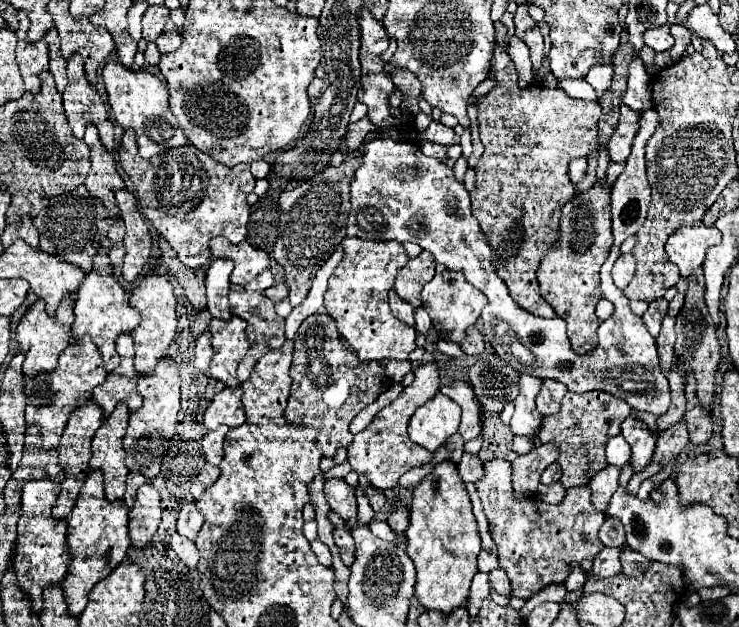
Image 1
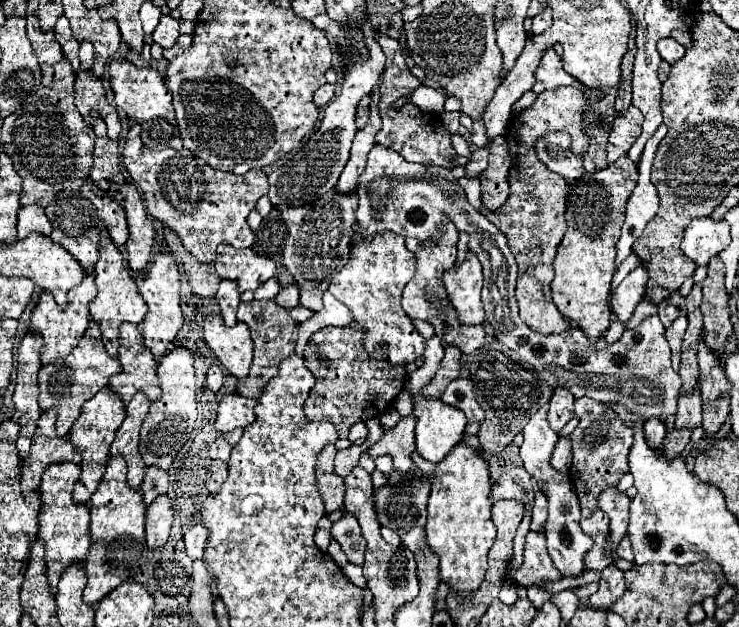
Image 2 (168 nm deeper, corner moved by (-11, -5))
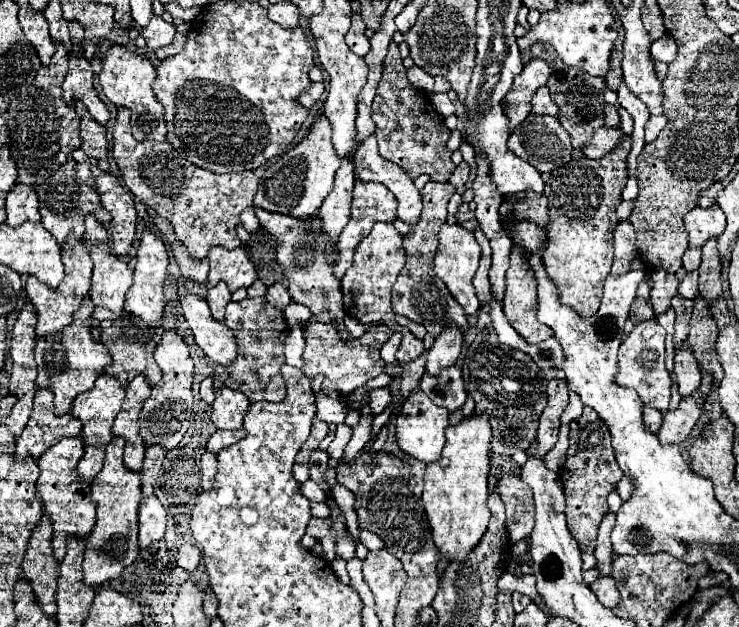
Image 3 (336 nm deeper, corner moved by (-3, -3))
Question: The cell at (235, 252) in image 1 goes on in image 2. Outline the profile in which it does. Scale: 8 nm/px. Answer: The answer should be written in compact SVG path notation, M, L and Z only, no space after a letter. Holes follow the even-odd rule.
M227 243L217 247L215 269L221 279L237 281L239 293L255 291L267 279L275 277L275 263L269 257L253 253L253 249L235 249Z

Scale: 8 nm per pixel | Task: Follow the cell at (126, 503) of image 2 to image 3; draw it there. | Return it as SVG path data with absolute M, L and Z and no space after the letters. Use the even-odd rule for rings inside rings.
M113 439L111 445L107 445L103 469L99 475L91 481L91 499L97 503L97 523L93 531L87 535L87 547L85 547L85 559L83 559L83 583L89 587L99 587L105 581L117 579L127 565L131 565L139 553L139 543L137 543L137 507L143 499L141 495L141 479L135 471L125 469L121 455L123 455L125 441L123 439Z

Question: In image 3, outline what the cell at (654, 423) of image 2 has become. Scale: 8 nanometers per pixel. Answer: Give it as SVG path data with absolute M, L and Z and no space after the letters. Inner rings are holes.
M643 407L643 423L651 433L657 433L661 425L661 413L653 407Z

